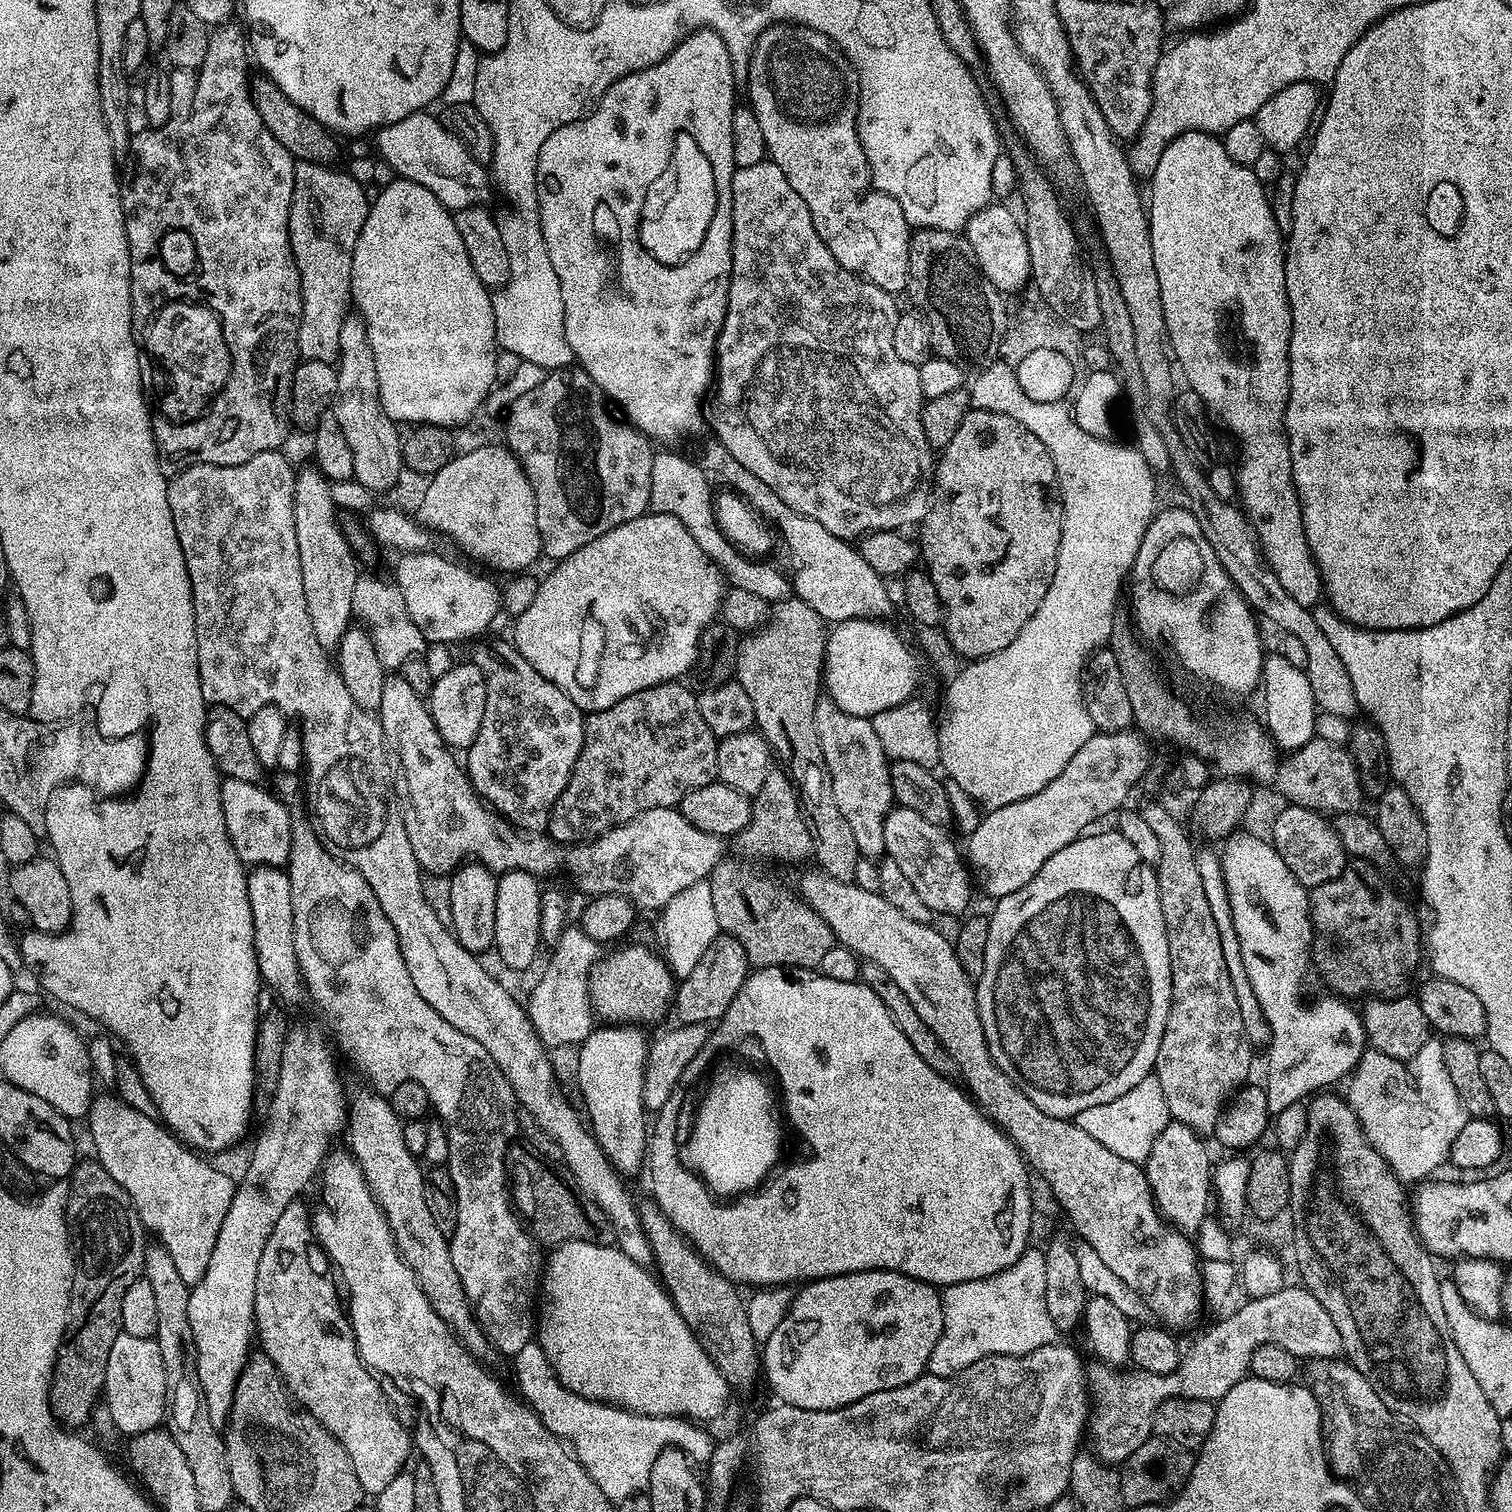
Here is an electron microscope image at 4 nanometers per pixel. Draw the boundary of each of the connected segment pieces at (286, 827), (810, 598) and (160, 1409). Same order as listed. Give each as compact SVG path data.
M225 776L220 781L222 794L222 818L226 818L226 834L230 834L230 842L245 866L265 864L278 868L288 863L292 838L292 814L289 805L284 805L272 792L267 792L259 783L251 784L240 778Z
M712 442L705 450L702 467L715 479L717 476L721 485L744 496L744 500L754 511L779 520L784 535L788 537L788 544L791 545L797 585L795 595L814 610L818 610L821 618L826 622L839 622L887 617L887 612L892 608L892 600L888 597L887 586L884 585L887 584L885 577L879 576L874 566L870 566L870 562L866 562L866 558L862 558L860 551L849 541L830 534L830 530L814 522L814 518L806 518L790 510L790 506L786 506L786 502L782 502L782 498L778 498L778 494L774 494L774 490L770 490L770 486L766 486L762 478L750 474L750 470L746 470L746 466L742 466L742 462L735 460L718 442Z
M121 1331L110 1346L110 1358L106 1362L103 1403L107 1404L114 1418L117 1433L131 1438L146 1430L154 1430L165 1423L169 1411L166 1370L162 1366L162 1350L158 1350L155 1338L136 1338Z

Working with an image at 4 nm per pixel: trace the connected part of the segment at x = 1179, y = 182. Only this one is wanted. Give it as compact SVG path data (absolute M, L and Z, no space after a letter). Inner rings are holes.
M1183 132L1176 136L1162 150L1162 156L1158 158L1158 166L1152 171L1150 183L1152 183L1152 197L1149 195L1146 200L1146 211L1148 214L1148 229L1150 230L1150 246L1154 250L1154 270L1158 275L1159 297L1162 299L1163 318L1166 320L1167 333L1170 336L1171 346L1174 348L1179 360L1179 371L1185 376L1187 387L1194 390L1204 400L1205 409L1215 416L1215 419L1225 424L1230 431L1236 435L1240 448L1244 453L1240 456L1238 463L1238 479L1240 490L1238 493L1239 503L1242 511L1248 517L1248 521L1256 530L1256 538L1260 541L1260 551L1264 559L1268 561L1272 573L1286 586L1286 590L1304 608L1312 608L1319 605L1322 600L1324 583L1320 580L1320 571L1316 560L1310 554L1310 546L1306 542L1306 530L1302 526L1302 510L1298 502L1298 494L1294 486L1294 474L1292 473L1292 459L1288 449L1288 431L1284 429L1284 411L1289 400L1289 350L1290 334L1293 332L1293 314L1290 310L1289 295L1286 293L1285 256L1286 240L1282 235L1278 222L1272 213L1272 202L1269 193L1264 192L1264 184L1252 173L1253 169L1246 164L1234 162L1230 154L1226 154L1223 139L1217 138L1210 132ZM1237 307L1236 318L1243 321L1244 337L1250 342L1253 354L1248 358L1232 359L1224 344L1218 337L1218 328L1224 318L1224 313L1229 309Z

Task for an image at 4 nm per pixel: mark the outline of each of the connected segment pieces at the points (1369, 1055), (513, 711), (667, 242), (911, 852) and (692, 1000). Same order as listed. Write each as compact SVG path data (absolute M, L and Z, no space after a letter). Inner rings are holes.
M1429 1038L1416 1054L1408 1060L1395 1060L1375 1050L1365 1051L1363 1058L1357 1062L1356 1071L1351 1073L1352 1085L1346 1091L1346 1099L1352 1105L1356 1120L1360 1124L1364 1137L1378 1150L1391 1172L1402 1182L1416 1180L1424 1182L1433 1175L1440 1163L1449 1159L1452 1147L1448 1145L1448 1124L1436 1124L1436 1108L1432 1108L1432 1096L1424 1096L1424 1052L1432 1060L1439 1039Z
M488 639L471 645L471 663L476 664L486 678L486 710L482 714L478 738L474 738L472 745L466 749L468 781L485 805L496 815L504 817L513 828L524 834L540 834L547 829L550 810L554 810L558 794L566 790L574 762L578 762L586 716L565 692L558 690L554 682L542 678L542 674L538 674L538 670L534 670L522 654L518 654L515 644L507 639Z
M677 132L672 139L672 157L668 159L668 169L654 178L644 199L644 209L640 211L640 245L660 264L680 264L695 254L698 246L702 246L702 238L706 238L706 230L710 230L710 218L714 218L715 209L714 170L695 138L689 132Z
M899 806L893 807L889 812L884 828L887 859L898 862L930 911L933 914L945 912L948 916L956 916L964 911L967 913L968 903L972 900L974 880L961 849L959 852L955 842L944 833L947 831L939 824L926 822L922 814L914 814L914 810Z
M723 934L716 936L714 942L710 942L706 954L702 954L702 959L694 966L694 971L685 980L677 983L674 997L674 1016L676 1012L678 1018L676 1020L680 1024L711 1025L718 1022L726 1014L730 1002L734 1002L738 990L742 990L749 975L750 965L738 938Z

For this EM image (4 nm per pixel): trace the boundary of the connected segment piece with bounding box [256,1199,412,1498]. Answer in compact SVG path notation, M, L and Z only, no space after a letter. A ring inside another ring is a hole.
M303 1199L295 1200L290 1206L286 1206L286 1210L282 1214L282 1218L278 1218L278 1226L274 1226L274 1230L270 1234L270 1238L266 1242L266 1250L262 1254L262 1262L258 1266L258 1278L256 1279L256 1332L258 1333L258 1344L260 1344L265 1355L272 1359L272 1365L280 1372L281 1378L284 1380L289 1392L292 1393L297 1404L304 1408L312 1415L319 1424L324 1427L330 1434L334 1434L334 1438L338 1438L338 1442L342 1442L342 1446L346 1450L346 1454L350 1454L350 1462L354 1462L354 1474L358 1474L358 1478L362 1482L362 1490L369 1497L376 1497L379 1492L386 1490L386 1486L390 1483L399 1472L405 1471L408 1455L412 1452L412 1440L408 1437L408 1432L404 1429L404 1424L398 1417L392 1413L392 1408L388 1405L388 1400L384 1397L384 1392L380 1389L381 1381L377 1379L371 1368L367 1368L362 1362L362 1358L356 1349L356 1339L352 1333L352 1321L348 1319L345 1309L342 1307L342 1296L336 1293L337 1281L328 1277L328 1268L330 1269L330 1261L324 1249L320 1247L312 1230L312 1217L310 1208L304 1205Z

